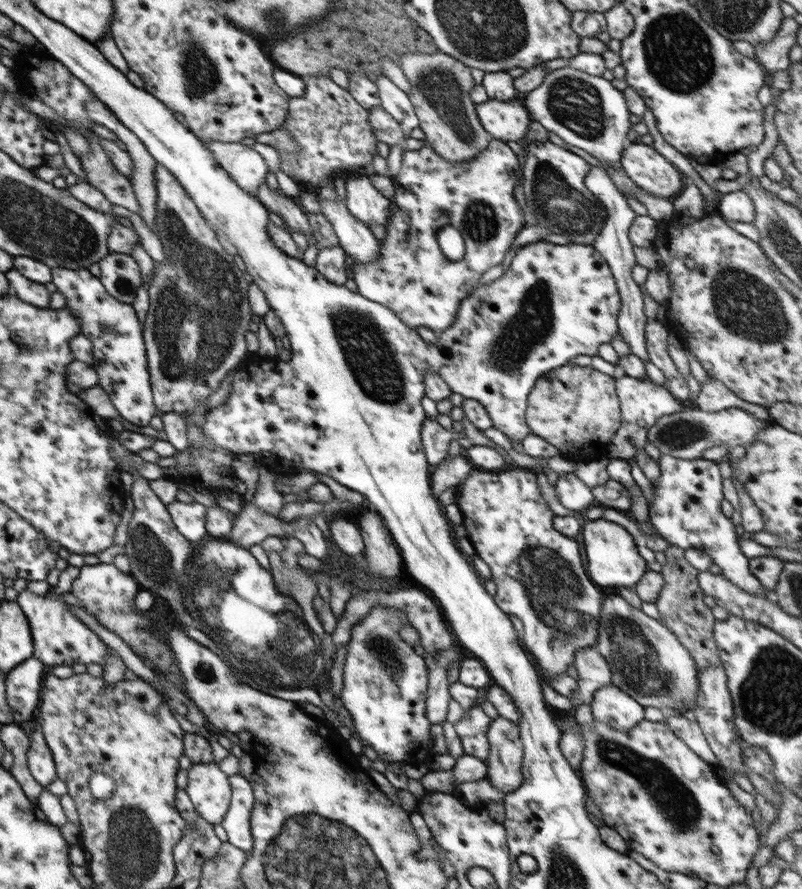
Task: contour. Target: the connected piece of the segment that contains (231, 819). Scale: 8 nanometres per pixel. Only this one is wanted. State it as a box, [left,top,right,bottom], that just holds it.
[221,775,254,852]

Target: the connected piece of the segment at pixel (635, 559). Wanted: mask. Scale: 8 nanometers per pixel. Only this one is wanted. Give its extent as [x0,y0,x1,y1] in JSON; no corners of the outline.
[582,519,649,589]

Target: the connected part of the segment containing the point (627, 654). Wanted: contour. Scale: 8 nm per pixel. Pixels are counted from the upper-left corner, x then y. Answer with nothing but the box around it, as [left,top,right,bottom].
[595,596,703,713]

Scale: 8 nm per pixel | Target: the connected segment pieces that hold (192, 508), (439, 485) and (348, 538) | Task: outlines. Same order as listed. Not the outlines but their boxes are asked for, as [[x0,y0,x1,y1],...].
[[166,498,208,542],[431,454,474,499],[328,516,365,554]]

